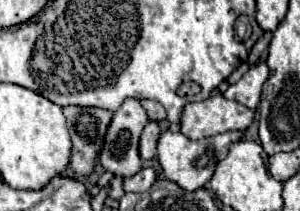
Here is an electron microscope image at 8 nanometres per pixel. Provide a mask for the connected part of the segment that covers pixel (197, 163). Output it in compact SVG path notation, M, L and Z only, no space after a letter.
M166 130L160 134L160 140L158 140L158 162L162 166L164 176L170 182L176 182L186 192L194 192L198 188L202 188L206 182L210 182L216 162L220 162L220 158L224 158L224 154L228 152L228 142L236 142L240 138L242 138L242 134L236 132L236 134L218 134L218 136L210 136L210 138L192 142L182 132Z

